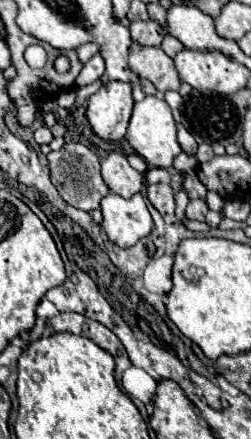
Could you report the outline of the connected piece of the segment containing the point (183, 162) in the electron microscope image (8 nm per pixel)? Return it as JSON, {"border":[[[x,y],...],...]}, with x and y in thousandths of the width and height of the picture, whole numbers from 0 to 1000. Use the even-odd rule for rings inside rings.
{"border":[[[725,344],[725,349],[693,362],[693,385],[725,390],[725,394],[749,394],[749,390],[765,390],[765,385],[781,385],[781,380],[789,380],[781,353],[749,353],[741,344]]]}

